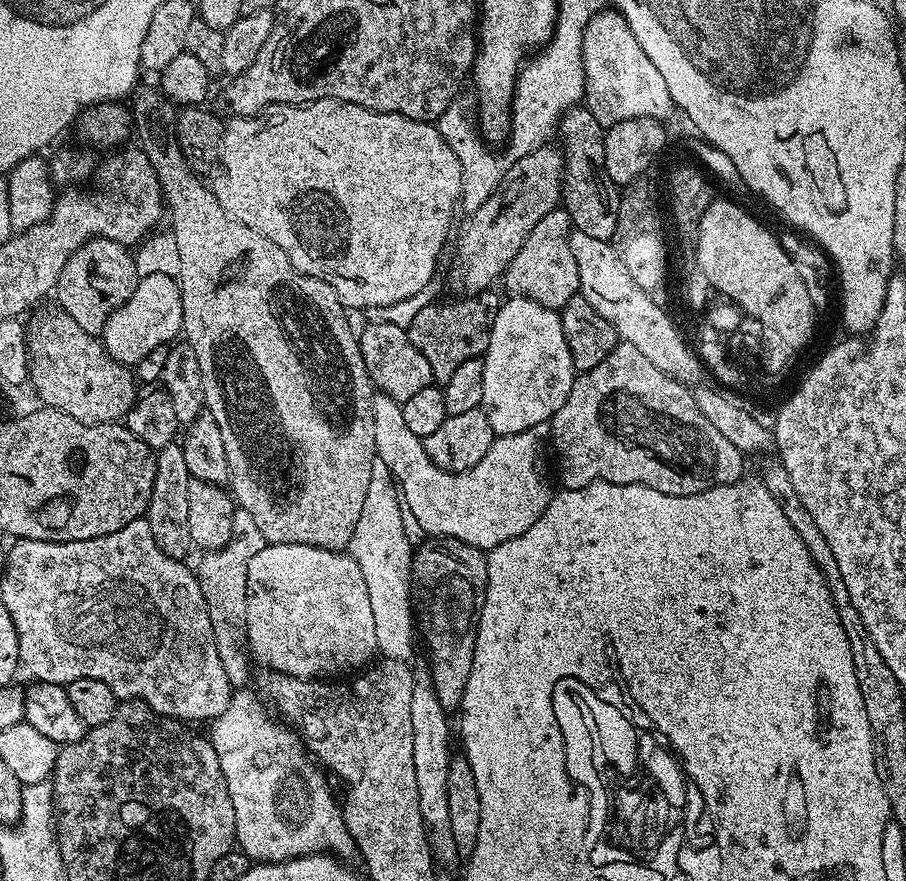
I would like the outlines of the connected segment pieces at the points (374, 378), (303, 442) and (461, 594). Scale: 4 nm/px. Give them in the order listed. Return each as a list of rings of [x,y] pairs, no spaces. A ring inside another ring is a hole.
[[[379,318],[373,320],[373,324],[366,325],[360,332],[358,360],[367,379],[379,391],[385,392],[390,398],[397,400],[399,404],[404,404],[406,398],[418,394],[418,390],[433,387],[430,362],[426,362],[426,357],[418,350],[418,346],[414,346],[414,342],[410,342],[407,328],[394,326],[394,322],[386,322]]]
[[[137,83],[130,97],[130,111],[134,125],[135,139],[140,139],[139,151],[150,158],[150,166],[158,174],[158,182],[164,190],[164,202],[167,215],[172,215],[170,231],[178,244],[181,255],[181,274],[178,277],[180,285],[180,297],[182,298],[182,329],[183,339],[194,350],[194,358],[198,358],[198,370],[202,374],[202,386],[204,387],[204,406],[208,413],[218,422],[218,430],[222,430],[222,446],[226,446],[226,462],[228,463],[228,484],[230,491],[239,507],[246,509],[250,518],[254,518],[254,526],[262,530],[265,541],[270,544],[305,544],[306,546],[318,546],[331,552],[339,552],[347,549],[350,538],[354,538],[354,526],[358,526],[358,517],[362,515],[362,502],[366,502],[366,489],[370,487],[370,470],[372,464],[378,459],[376,443],[374,442],[374,410],[372,409],[372,397],[374,388],[366,382],[358,367],[357,361],[348,353],[336,324],[332,321],[330,313],[324,309],[324,304],[307,288],[309,276],[302,274],[286,258],[285,252],[266,234],[258,234],[250,226],[238,222],[218,202],[211,187],[204,184],[199,175],[193,173],[188,165],[188,159],[182,154],[178,134],[176,133],[177,105],[173,104],[159,87]]]
[[[429,537],[414,554],[412,570],[417,582],[428,591],[428,618],[424,638],[428,650],[428,669],[435,693],[445,711],[463,703],[469,682],[477,640],[477,623],[485,604],[488,560],[483,549],[460,539]]]

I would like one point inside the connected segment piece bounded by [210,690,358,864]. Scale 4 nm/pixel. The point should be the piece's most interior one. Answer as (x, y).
(283, 809)

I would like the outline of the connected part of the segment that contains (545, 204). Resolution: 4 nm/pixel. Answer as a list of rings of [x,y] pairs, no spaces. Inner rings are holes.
[[[545,146],[511,161],[505,167],[504,179],[482,206],[476,208],[460,236],[456,257],[452,260],[452,288],[456,294],[486,292],[503,277],[514,262],[530,230],[562,204],[564,153],[559,147]]]

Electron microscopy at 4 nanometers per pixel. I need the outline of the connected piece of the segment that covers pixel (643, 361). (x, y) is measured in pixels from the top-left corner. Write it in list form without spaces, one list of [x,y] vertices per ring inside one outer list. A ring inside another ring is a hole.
[[[623,342],[617,343],[616,348],[610,350],[610,354],[606,354],[606,358],[602,358],[602,362],[598,362],[598,366],[594,366],[594,370],[586,370],[577,375],[566,402],[562,402],[562,406],[552,415],[550,448],[551,451],[556,451],[556,460],[560,463],[561,485],[564,488],[584,488],[588,484],[593,484],[595,480],[605,480],[611,484],[650,486],[650,490],[662,490],[662,494],[671,496],[689,496],[690,494],[702,494],[714,486],[733,484],[735,480],[741,479],[745,475],[745,453],[740,452],[738,446],[734,446],[734,442],[730,442],[730,438],[723,436],[714,427],[714,422],[710,422],[710,418],[702,415],[702,410],[698,410],[698,402],[694,402],[692,394],[693,389],[689,385],[681,384],[673,376],[662,374],[662,370],[658,370],[658,366],[653,366],[635,346]]]

